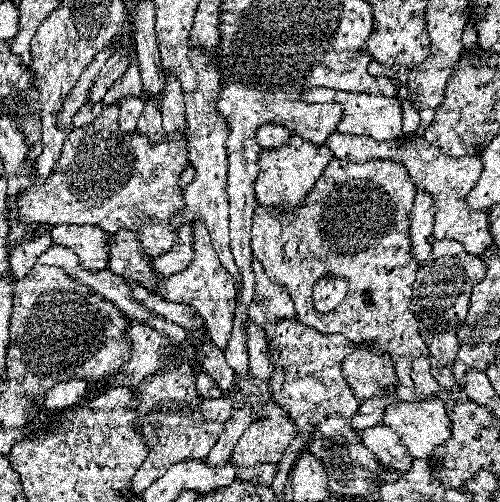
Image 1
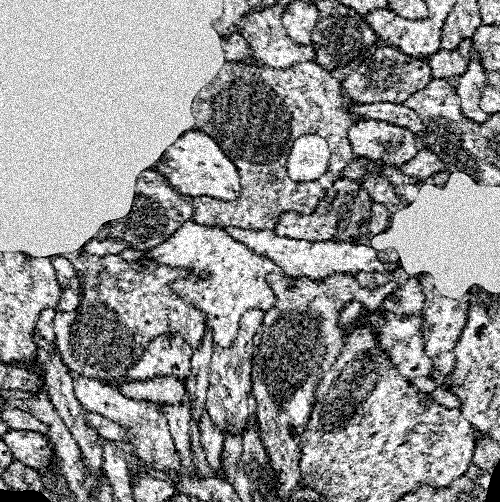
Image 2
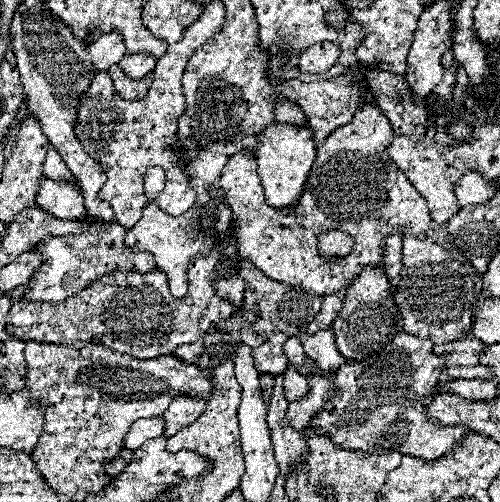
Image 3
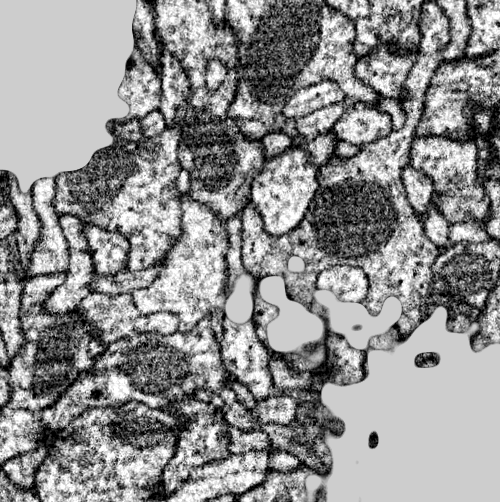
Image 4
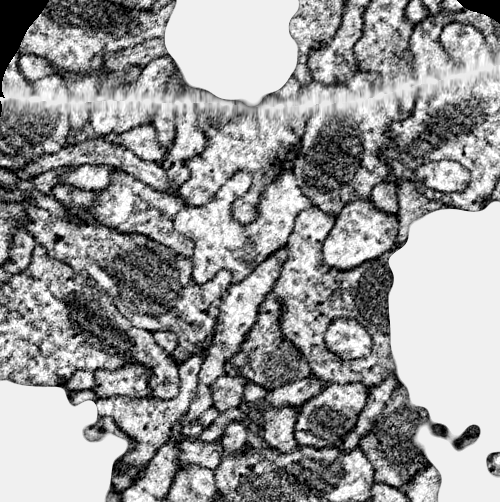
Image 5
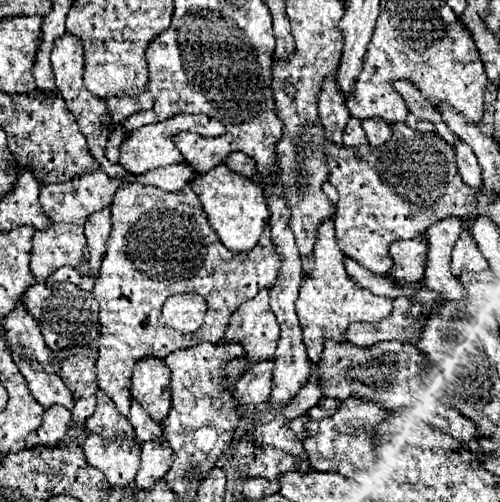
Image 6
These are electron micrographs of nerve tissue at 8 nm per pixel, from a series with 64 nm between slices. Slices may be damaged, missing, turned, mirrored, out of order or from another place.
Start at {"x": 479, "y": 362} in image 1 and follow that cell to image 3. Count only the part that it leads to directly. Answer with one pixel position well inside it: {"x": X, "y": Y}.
{"x": 494, "y": 321}

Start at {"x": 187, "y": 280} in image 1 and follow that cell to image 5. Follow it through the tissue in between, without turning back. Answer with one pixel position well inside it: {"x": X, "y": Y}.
{"x": 221, "y": 243}

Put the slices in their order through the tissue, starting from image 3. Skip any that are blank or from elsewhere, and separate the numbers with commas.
3, 5, 2, 4, 6, 1

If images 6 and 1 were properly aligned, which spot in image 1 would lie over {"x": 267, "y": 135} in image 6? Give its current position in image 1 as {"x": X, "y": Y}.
{"x": 240, "y": 107}

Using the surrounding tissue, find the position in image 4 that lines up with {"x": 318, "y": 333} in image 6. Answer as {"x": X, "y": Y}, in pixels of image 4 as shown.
{"x": 211, "y": 321}

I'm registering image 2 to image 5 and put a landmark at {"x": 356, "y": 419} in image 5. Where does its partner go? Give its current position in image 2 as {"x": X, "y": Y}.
{"x": 377, "y": 120}

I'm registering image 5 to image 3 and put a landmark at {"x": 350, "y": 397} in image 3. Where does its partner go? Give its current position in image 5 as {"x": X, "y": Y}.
{"x": 273, "y": 470}

